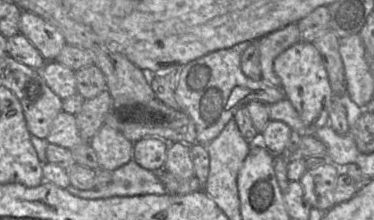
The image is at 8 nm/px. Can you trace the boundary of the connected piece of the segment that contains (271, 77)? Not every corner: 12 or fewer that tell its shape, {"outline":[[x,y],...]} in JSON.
{"outline":[[297,23],[259,38],[260,79],[281,87],[279,54],[302,39]]}

